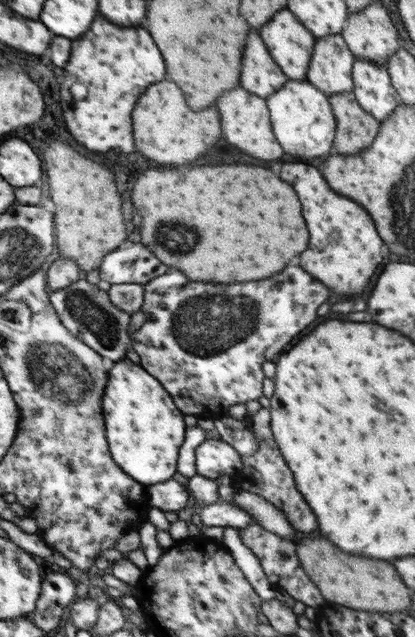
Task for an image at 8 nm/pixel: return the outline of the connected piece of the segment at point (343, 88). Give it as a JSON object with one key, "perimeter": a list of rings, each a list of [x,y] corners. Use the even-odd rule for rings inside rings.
{"perimeter":[[[341,33],[320,37],[314,43],[314,52],[309,59],[305,79],[325,95],[348,92],[352,90],[352,60],[352,53],[343,41]]]}

